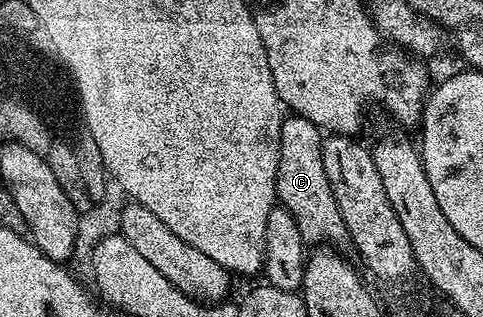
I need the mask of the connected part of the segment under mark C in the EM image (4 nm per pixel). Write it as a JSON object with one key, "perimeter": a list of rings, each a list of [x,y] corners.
{"perimeter":[[[288,114],[280,122],[280,149],[278,150],[278,170],[276,171],[276,199],[287,209],[298,222],[300,236],[305,242],[336,242],[339,236],[345,235],[344,219],[338,210],[338,202],[334,202],[334,194],[330,190],[330,182],[326,178],[326,166],[322,166],[322,129],[310,118]]]}

